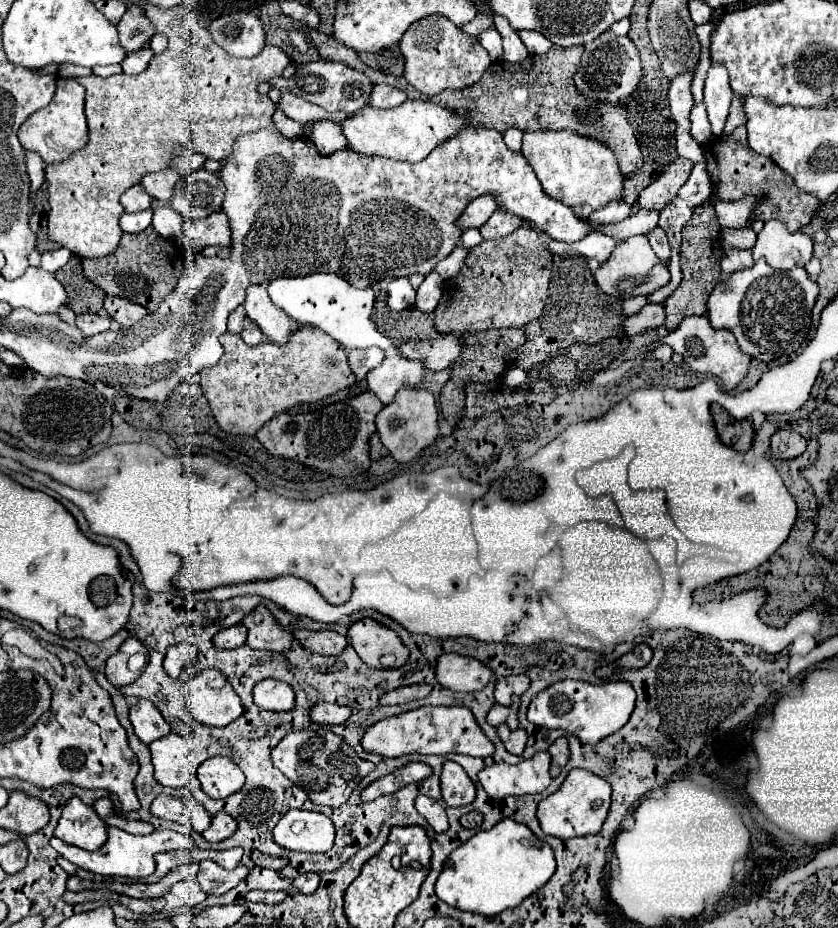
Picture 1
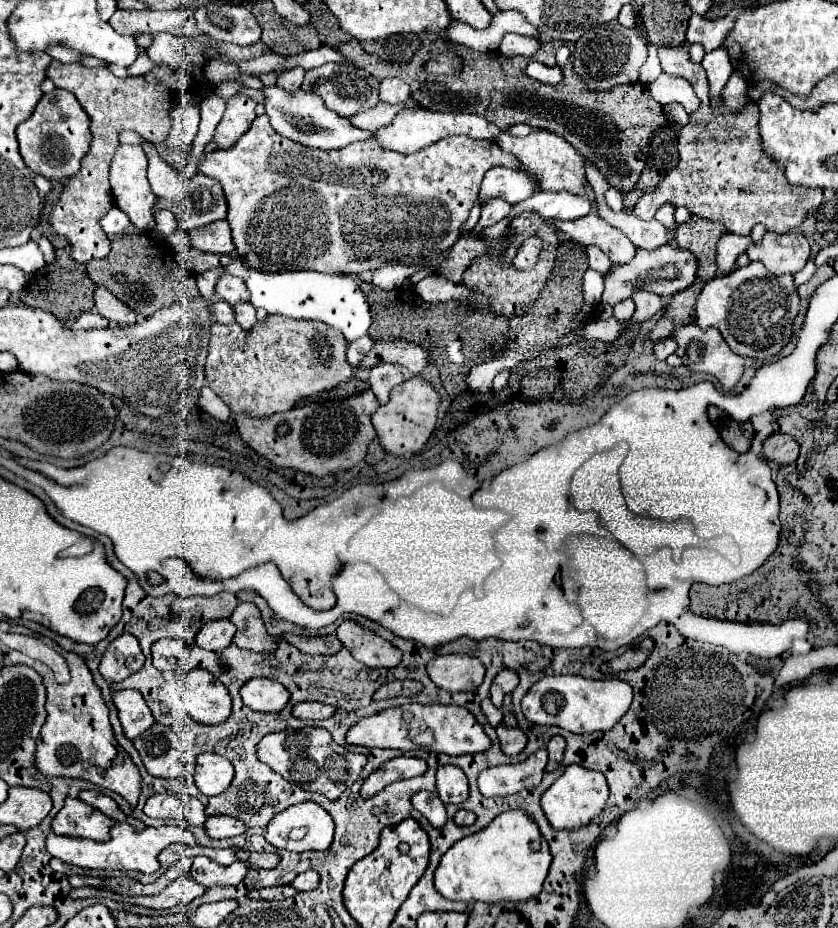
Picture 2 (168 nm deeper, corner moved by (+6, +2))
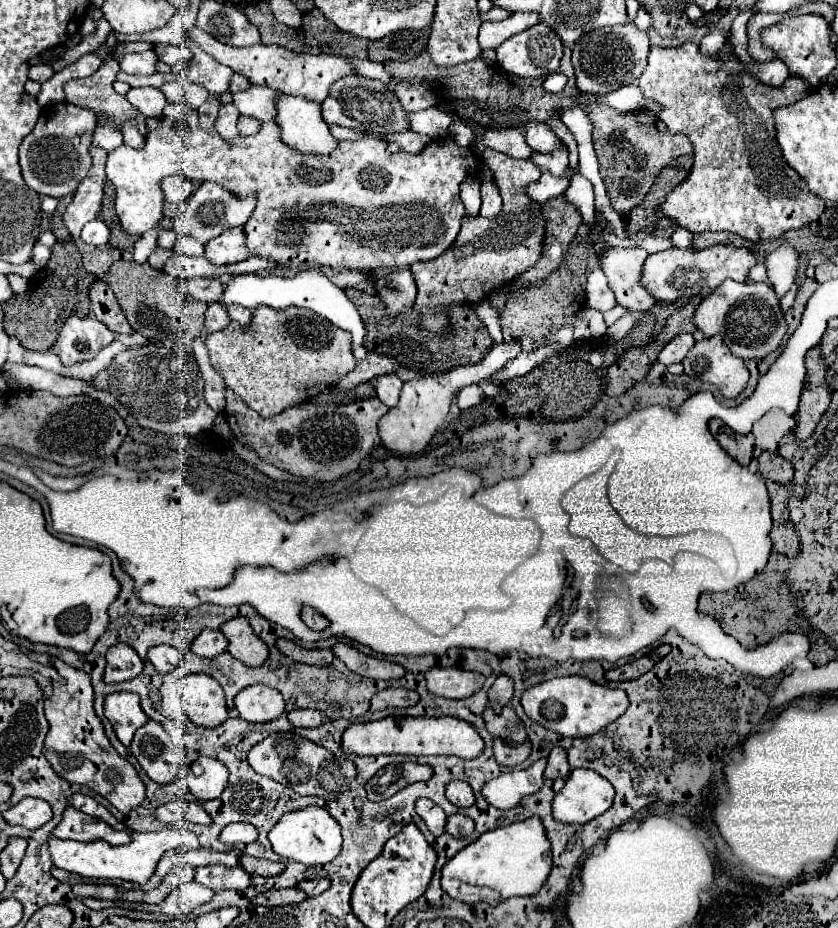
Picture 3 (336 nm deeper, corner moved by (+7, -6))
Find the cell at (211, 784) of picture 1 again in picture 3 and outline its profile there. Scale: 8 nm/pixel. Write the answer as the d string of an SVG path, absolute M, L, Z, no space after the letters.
M201 756L189 766L187 784L197 800L213 800L227 786L227 776L229 770L223 762L219 762L217 758Z

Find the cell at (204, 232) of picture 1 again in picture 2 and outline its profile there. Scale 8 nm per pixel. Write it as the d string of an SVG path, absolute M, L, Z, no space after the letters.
M216 220L208 226L202 226L200 230L188 232L192 238L192 248L202 252L216 252L216 254L230 254L234 252L230 226L226 220Z

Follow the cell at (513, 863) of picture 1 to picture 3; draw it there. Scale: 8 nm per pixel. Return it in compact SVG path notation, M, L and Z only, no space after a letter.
M539 816L515 822L481 834L473 844L457 852L445 866L441 876L443 890L461 902L475 904L475 888L499 892L501 900L511 896L531 896L539 892L551 872L551 844Z

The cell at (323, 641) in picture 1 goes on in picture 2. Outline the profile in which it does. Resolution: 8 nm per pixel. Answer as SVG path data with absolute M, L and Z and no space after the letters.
M284 634L284 640L296 646L304 654L336 654L342 648L342 642L336 638L336 634L328 634L328 636Z

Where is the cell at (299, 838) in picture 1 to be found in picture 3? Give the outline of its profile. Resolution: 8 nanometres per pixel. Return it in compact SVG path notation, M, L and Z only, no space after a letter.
M307 806L297 812L289 812L273 826L269 832L269 840L273 844L273 852L277 852L281 858L301 862L305 866L317 866L327 864L335 860L341 852L341 828L337 820L319 806Z

